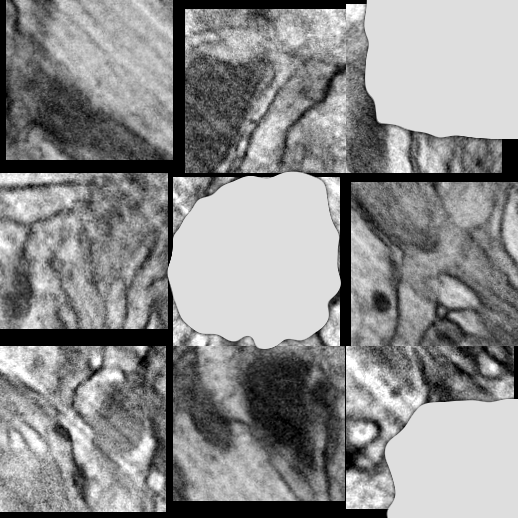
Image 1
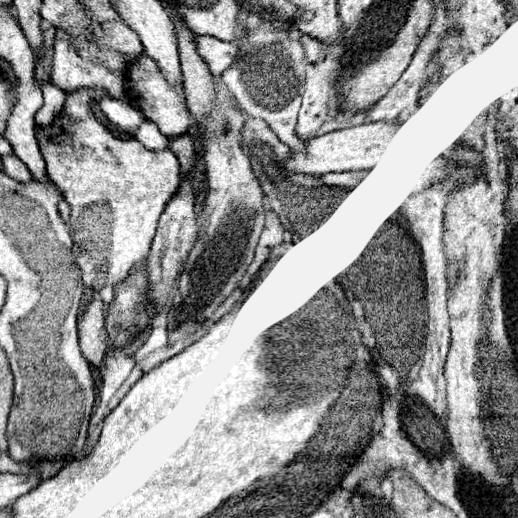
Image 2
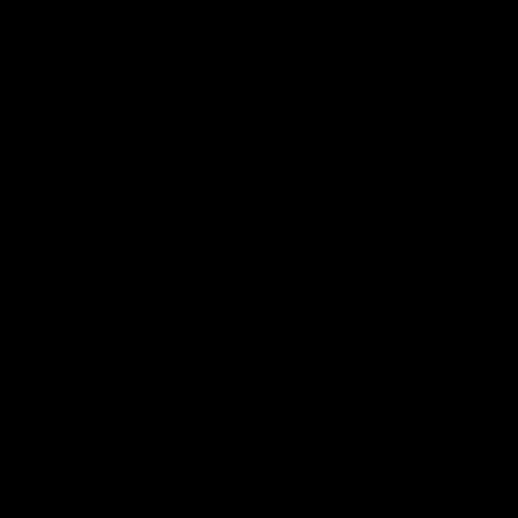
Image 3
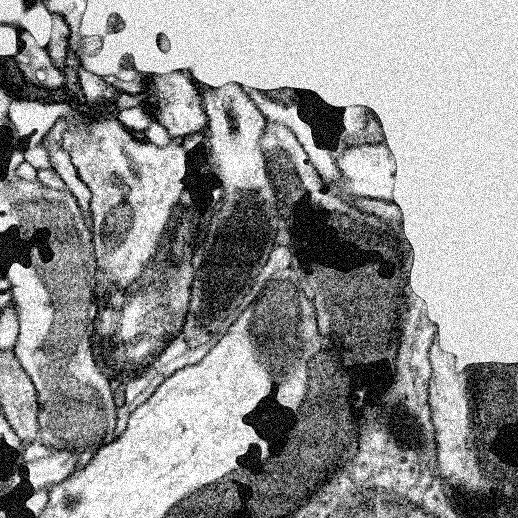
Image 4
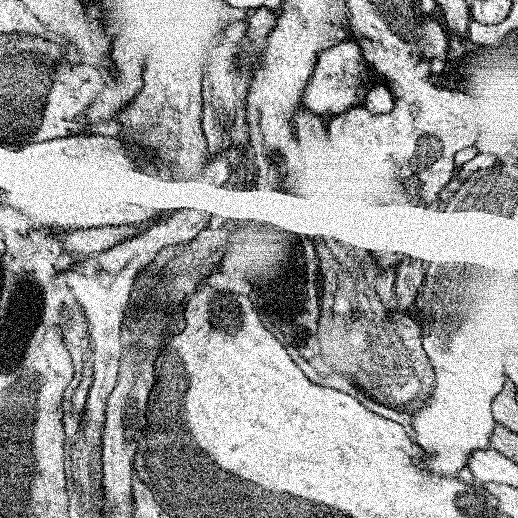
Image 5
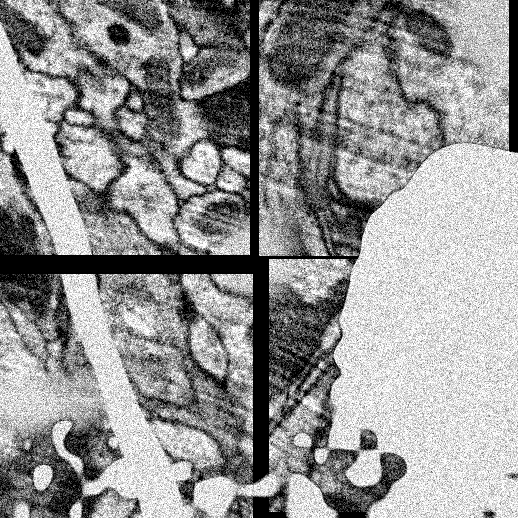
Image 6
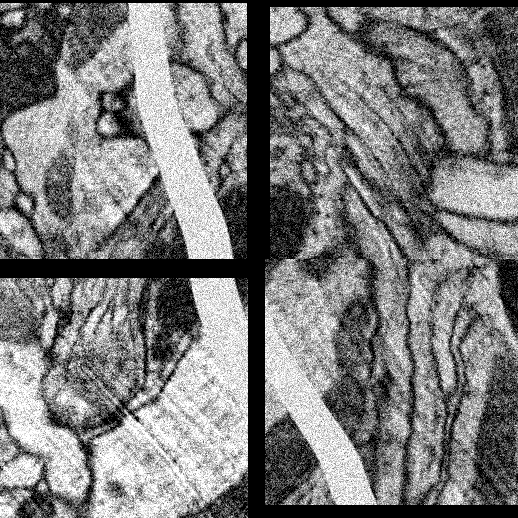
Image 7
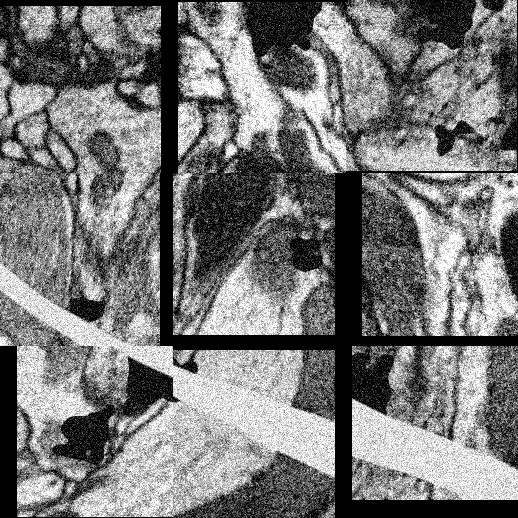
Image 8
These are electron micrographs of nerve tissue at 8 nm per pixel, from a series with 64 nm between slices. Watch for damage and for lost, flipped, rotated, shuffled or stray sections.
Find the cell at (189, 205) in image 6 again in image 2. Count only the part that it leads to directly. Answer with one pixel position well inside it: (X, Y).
(15, 169)

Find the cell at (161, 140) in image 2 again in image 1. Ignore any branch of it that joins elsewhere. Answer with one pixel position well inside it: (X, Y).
(375, 451)

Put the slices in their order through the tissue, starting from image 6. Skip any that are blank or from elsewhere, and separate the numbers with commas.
6, 1, 7, 5, 8, 4, 2

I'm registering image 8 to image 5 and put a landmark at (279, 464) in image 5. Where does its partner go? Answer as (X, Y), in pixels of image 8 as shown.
(208, 472)

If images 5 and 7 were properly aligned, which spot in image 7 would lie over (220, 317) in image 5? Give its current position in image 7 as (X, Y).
(320, 269)

